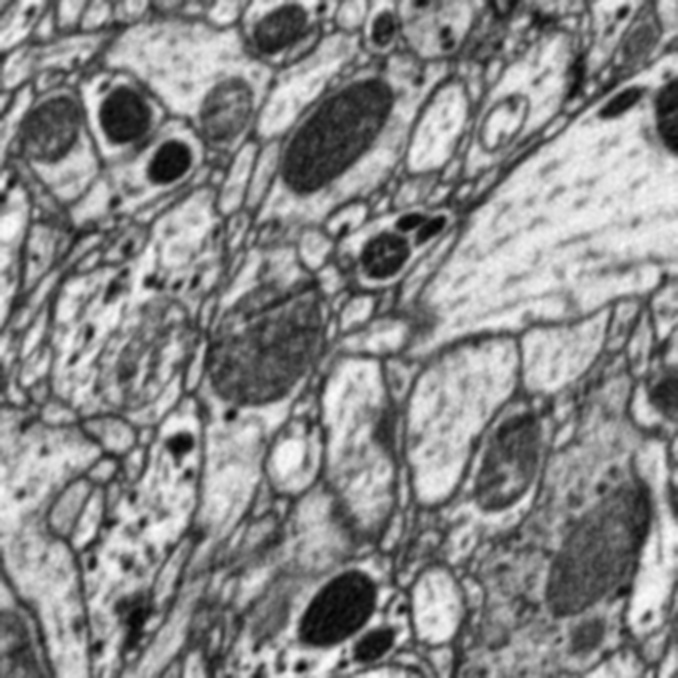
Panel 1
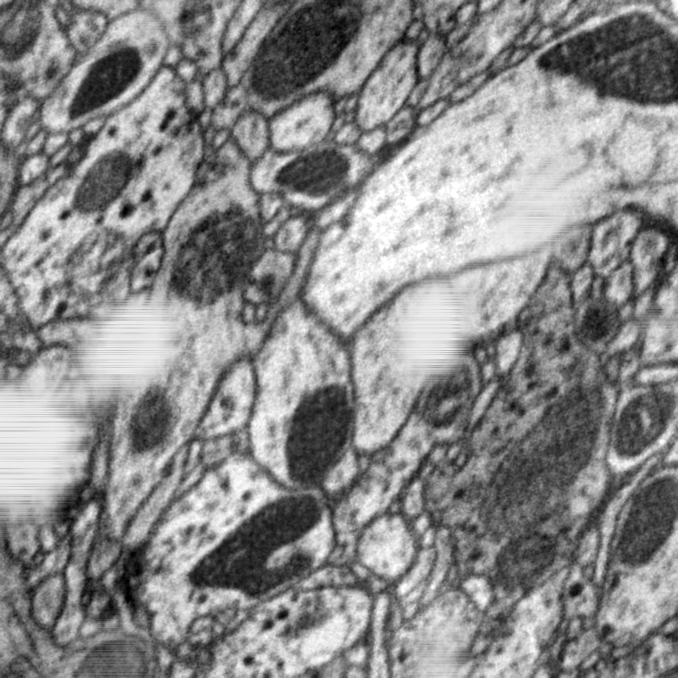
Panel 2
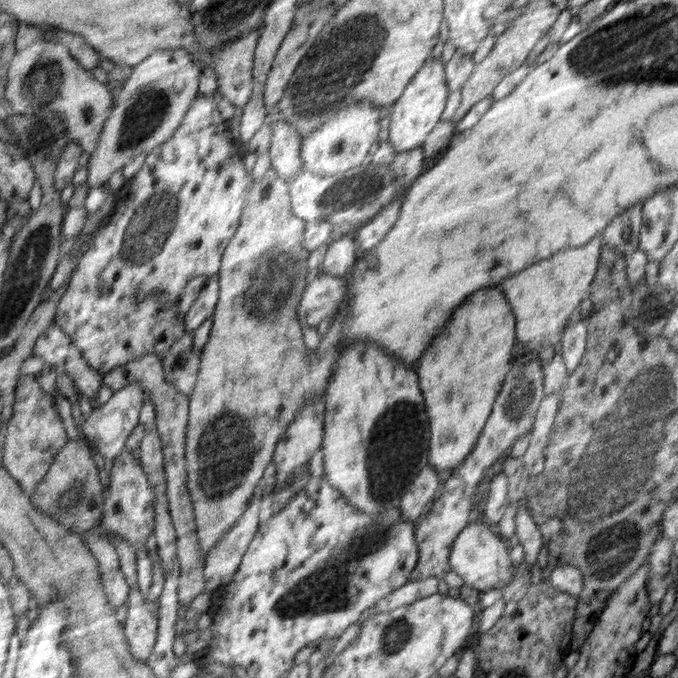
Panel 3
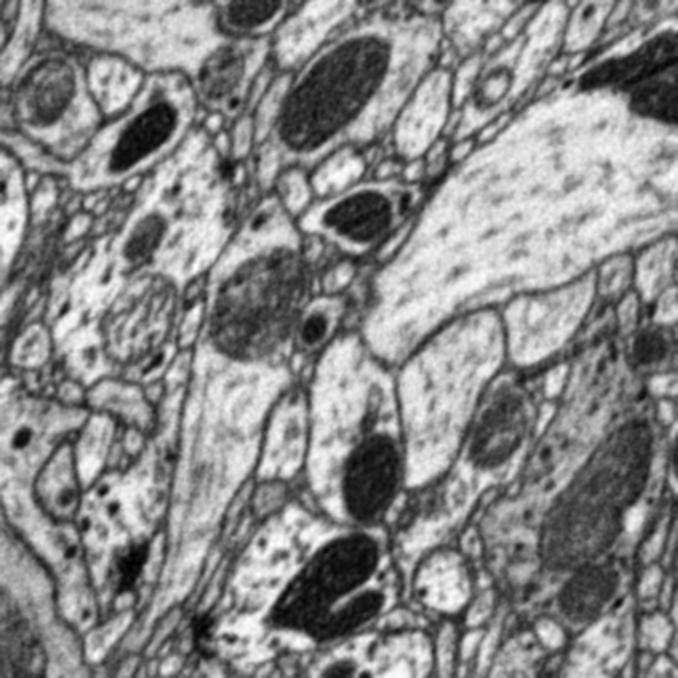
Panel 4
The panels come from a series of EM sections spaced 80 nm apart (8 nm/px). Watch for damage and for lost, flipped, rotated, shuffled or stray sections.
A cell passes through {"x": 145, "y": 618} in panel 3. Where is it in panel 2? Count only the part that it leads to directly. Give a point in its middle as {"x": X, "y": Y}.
{"x": 49, "y": 599}

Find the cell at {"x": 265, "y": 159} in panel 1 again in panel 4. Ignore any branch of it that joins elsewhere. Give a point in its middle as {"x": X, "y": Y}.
{"x": 268, "y": 110}

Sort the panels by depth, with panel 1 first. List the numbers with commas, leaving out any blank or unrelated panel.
1, 4, 2, 3

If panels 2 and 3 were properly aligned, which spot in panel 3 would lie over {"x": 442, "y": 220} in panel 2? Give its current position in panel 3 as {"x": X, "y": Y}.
{"x": 491, "y": 223}

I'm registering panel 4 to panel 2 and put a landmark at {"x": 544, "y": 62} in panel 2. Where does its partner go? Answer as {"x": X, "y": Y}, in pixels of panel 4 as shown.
{"x": 576, "y": 90}

